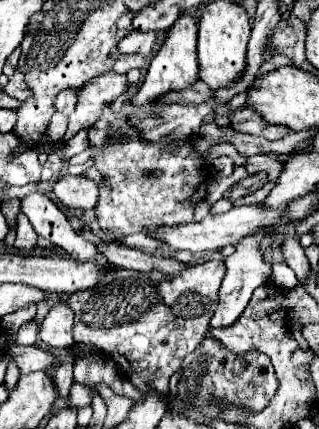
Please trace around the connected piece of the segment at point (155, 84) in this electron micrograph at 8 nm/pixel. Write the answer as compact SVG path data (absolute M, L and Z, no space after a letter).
M180 12L180 18L168 28L160 50L158 50L156 56L152 58L150 68L148 68L148 74L146 74L146 80L144 80L144 84L140 86L140 92L132 98L132 104L134 104L134 106L148 106L148 104L156 102L160 96L164 96L166 92L184 90L184 88L188 88L190 84L196 82L196 78L198 78L196 38L198 38L196 20L194 20L192 14L188 14L188 12Z

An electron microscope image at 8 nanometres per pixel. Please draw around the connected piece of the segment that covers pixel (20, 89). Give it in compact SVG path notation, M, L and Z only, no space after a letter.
M14 72L14 76L8 80L8 84L4 86L4 92L10 96L10 98L14 98L14 100L28 100L30 98L30 90L28 90L28 86L26 86L26 82L24 82L24 76L22 76L22 72Z

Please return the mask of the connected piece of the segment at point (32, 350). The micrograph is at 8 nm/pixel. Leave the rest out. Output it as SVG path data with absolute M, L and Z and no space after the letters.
M12 346L10 350L12 360L16 362L20 374L30 374L34 370L52 370L54 368L54 356L36 348L36 346Z

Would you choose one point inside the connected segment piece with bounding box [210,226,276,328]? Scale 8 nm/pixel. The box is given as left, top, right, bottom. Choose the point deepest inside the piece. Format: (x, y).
(245, 270)

